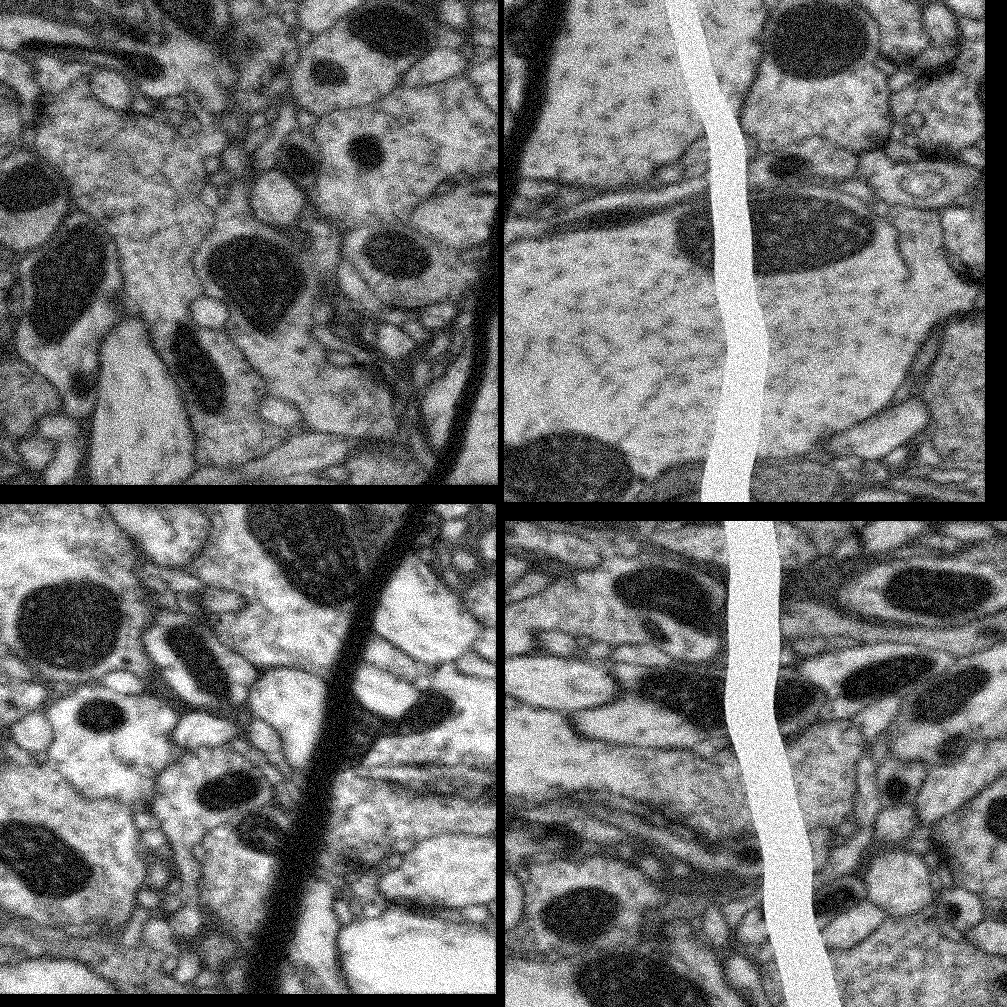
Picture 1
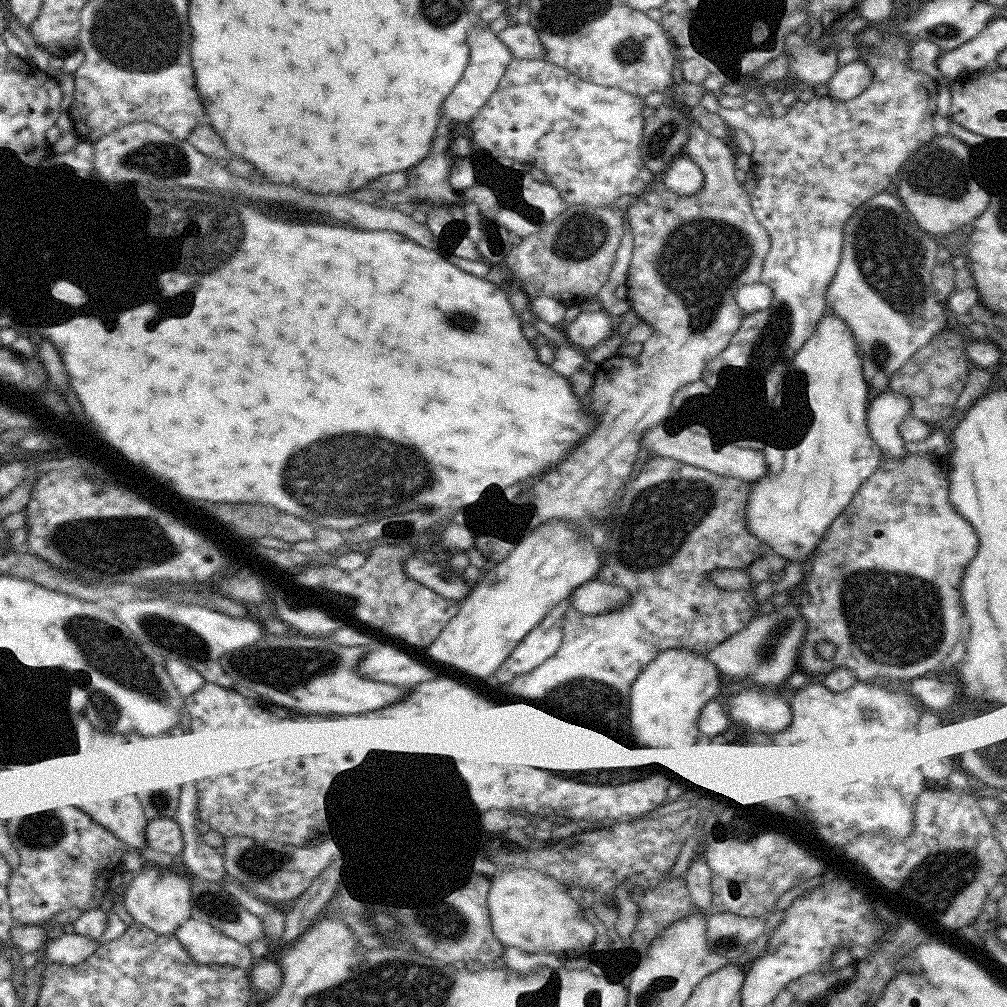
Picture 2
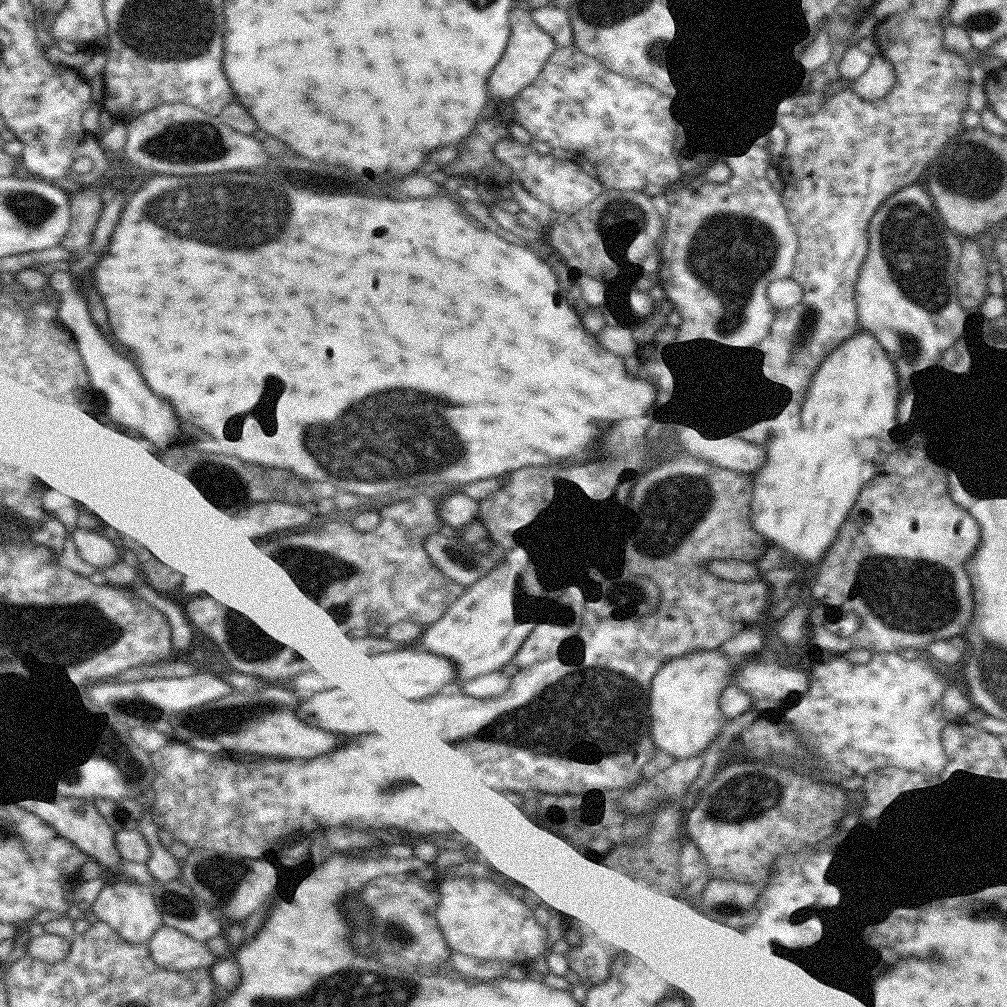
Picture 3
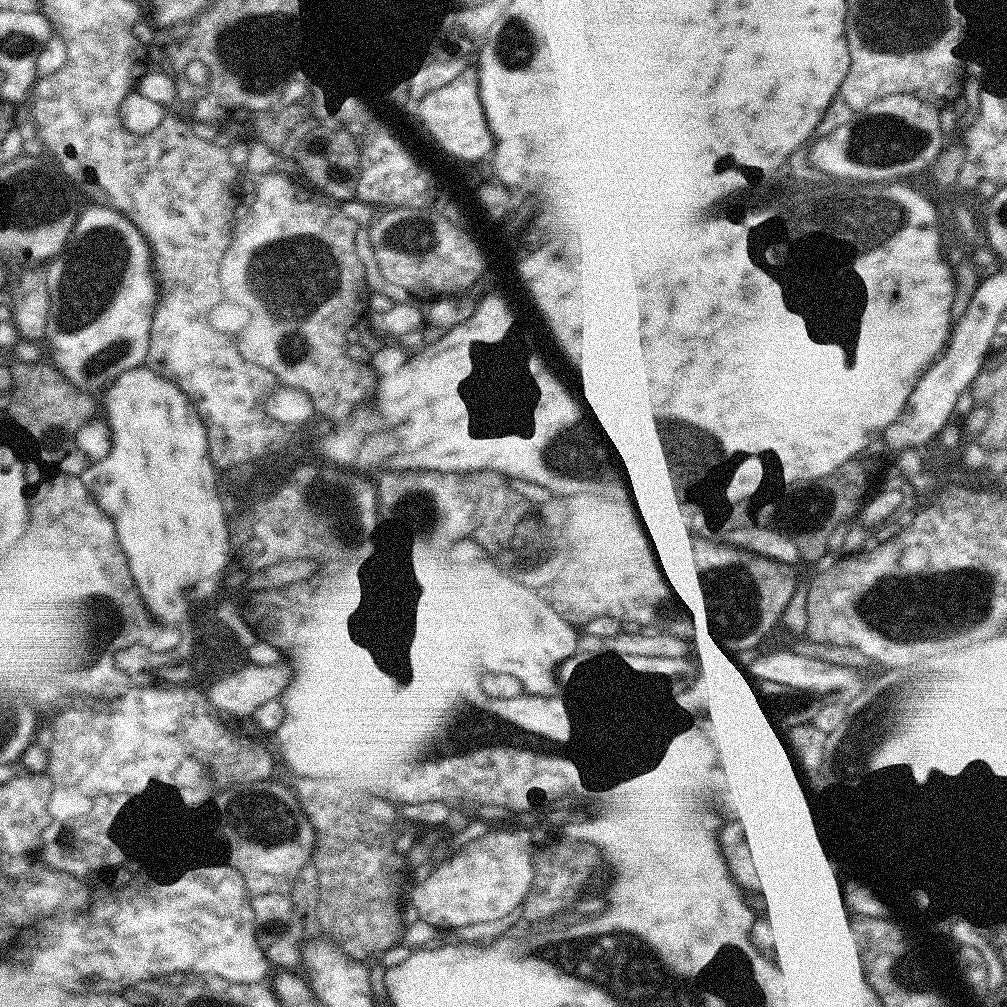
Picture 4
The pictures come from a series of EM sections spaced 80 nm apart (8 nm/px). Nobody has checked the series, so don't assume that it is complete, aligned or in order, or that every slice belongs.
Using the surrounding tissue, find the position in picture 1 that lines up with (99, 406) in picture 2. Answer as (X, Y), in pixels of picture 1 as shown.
(890, 372)

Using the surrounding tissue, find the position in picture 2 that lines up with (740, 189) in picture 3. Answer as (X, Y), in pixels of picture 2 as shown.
(706, 192)

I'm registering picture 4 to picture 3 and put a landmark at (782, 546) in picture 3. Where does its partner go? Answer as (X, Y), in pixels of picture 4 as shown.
(193, 580)

